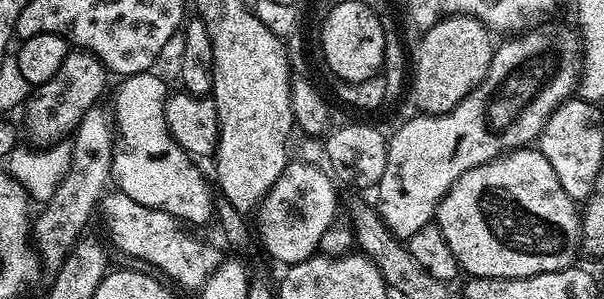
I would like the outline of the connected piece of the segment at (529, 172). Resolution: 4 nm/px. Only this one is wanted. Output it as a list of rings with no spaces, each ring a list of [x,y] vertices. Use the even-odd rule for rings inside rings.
[[[527,146],[514,149],[500,155],[497,159],[492,159],[489,163],[484,163],[467,173],[463,173],[463,177],[459,177],[459,181],[455,181],[451,185],[449,192],[441,198],[441,204],[437,207],[435,222],[439,229],[443,229],[443,237],[447,237],[447,245],[451,245],[451,253],[455,253],[461,270],[466,276],[478,279],[483,277],[491,277],[492,279],[522,279],[523,277],[538,275],[539,273],[561,271],[564,267],[572,267],[578,262],[577,250],[580,249],[581,243],[583,244],[581,233],[582,218],[583,215],[579,210],[578,204],[571,197],[567,197],[567,193],[563,193],[563,185],[559,185],[559,177],[555,177],[555,169],[551,169],[551,161],[547,161],[547,157],[543,157],[543,153],[539,149]]]

